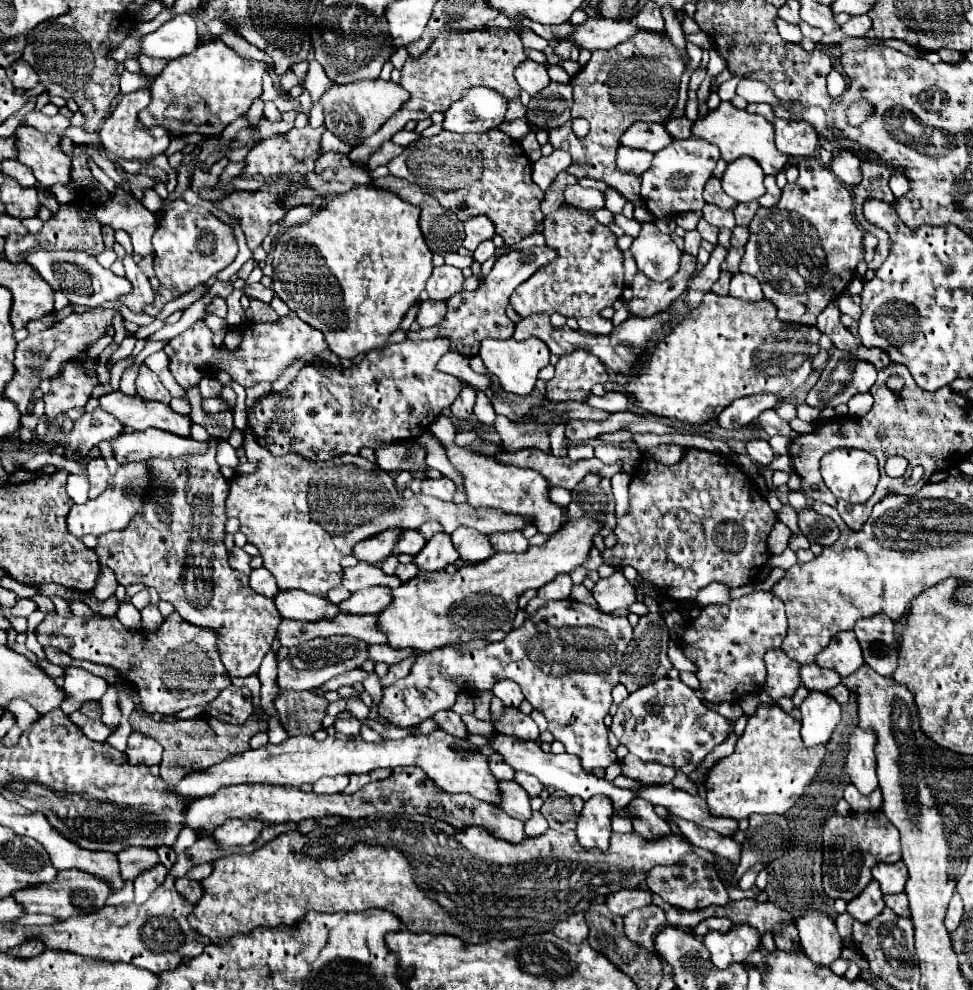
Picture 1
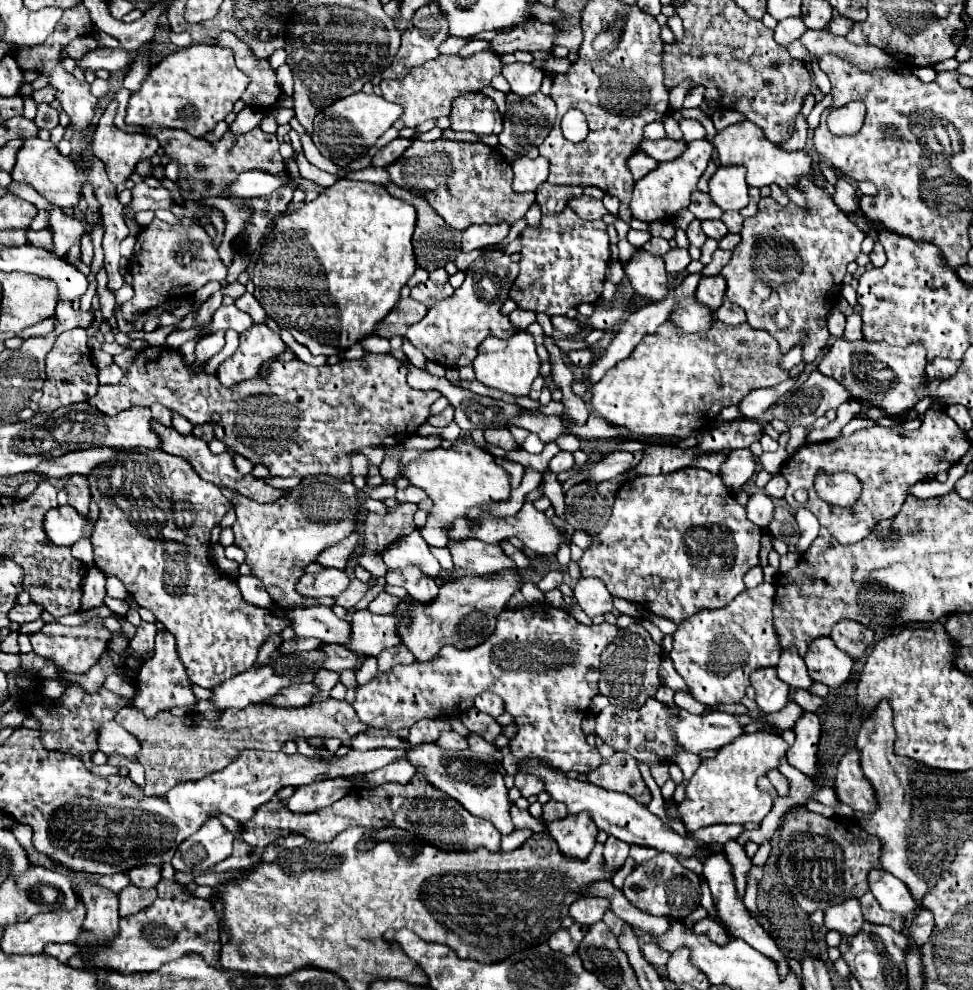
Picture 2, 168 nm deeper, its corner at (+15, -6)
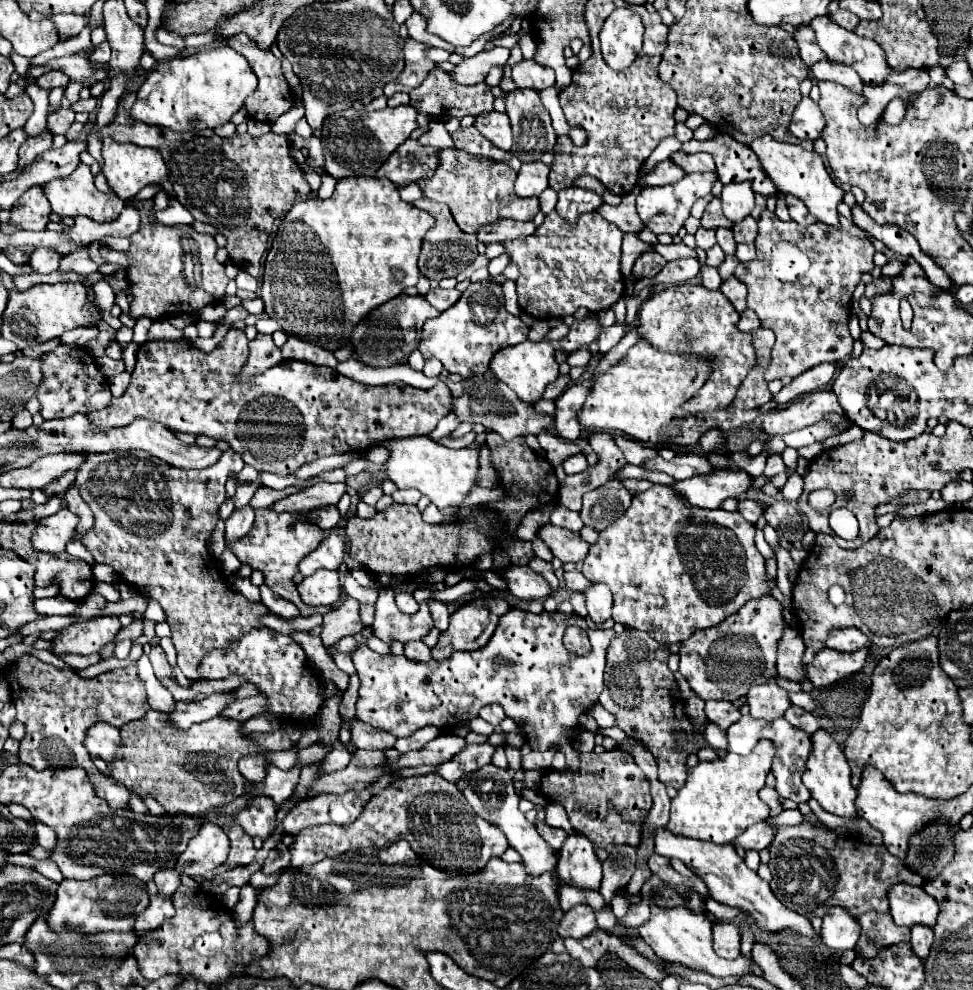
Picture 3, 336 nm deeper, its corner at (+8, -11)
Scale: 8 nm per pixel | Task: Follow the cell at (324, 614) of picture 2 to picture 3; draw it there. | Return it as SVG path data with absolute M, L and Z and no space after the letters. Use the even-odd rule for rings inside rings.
M511 608L501 616L495 634L485 648L475 652L455 652L449 660L437 662L415 662L405 656L381 656L359 644L359 650L353 652L353 662L361 680L359 700L357 700L357 718L373 728L391 732L397 738L411 736L419 728L437 726L447 728L459 722L473 720L479 710L487 704L501 704L505 714L517 722L525 740L533 750L549 750L553 744L561 746L561 752L567 756L567 766L579 766L579 752L573 750L573 740L567 740L563 734L577 728L577 718L597 702L599 692L603 690L603 670L605 670L605 652L607 644L615 638L615 630L591 630L583 618L577 614L561 612L541 612L533 614L527 610ZM567 626L581 626L591 642L591 652L587 656L577 656L563 646L563 632Z

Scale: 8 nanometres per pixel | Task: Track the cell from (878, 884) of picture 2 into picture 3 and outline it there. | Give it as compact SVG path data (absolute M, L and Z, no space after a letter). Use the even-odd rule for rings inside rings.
M911 884L891 886L889 904L895 924L909 928L915 924L923 924L935 928L935 920L939 916L939 904L921 886Z

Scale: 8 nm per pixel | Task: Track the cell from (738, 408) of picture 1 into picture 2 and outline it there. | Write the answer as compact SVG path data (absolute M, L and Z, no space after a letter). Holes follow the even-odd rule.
M788 379L776 387L766 387L760 391L750 391L750 395L746 395L740 403L738 409L742 413L742 417L746 419L756 419L760 415L764 415L770 407L774 407L778 403L778 399L782 399L794 385L794 379Z

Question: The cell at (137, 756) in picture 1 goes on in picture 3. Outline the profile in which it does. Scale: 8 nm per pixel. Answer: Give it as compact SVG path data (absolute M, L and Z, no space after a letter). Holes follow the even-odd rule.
M93 724L87 730L83 746L91 756L99 756L105 762L111 762L115 756L115 750L119 746L119 728L111 724Z

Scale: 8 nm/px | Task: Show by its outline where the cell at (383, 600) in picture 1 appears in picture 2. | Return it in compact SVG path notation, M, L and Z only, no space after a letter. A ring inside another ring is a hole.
M380 593L376 599L372 599L368 603L368 611L386 615L386 613L394 613L396 605L398 605L398 597L390 597L388 593Z

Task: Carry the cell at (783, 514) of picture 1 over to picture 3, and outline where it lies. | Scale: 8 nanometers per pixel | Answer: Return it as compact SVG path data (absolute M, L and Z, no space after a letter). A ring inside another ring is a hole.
M741 498L741 500L739 500L739 504L737 504L737 512L743 514L751 524L755 524L755 522L759 520L759 516L763 514L761 508L757 506L757 502L755 502L755 500L747 500L747 498Z

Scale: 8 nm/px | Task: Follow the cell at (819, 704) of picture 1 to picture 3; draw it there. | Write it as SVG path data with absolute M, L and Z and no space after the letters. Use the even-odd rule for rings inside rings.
M819 730L813 734L813 750L807 762L807 770L803 774L803 784L811 790L813 798L831 814L841 818L857 818L855 808L855 796L857 790L851 786L851 768L847 764L847 758L841 752L841 746L825 732Z

